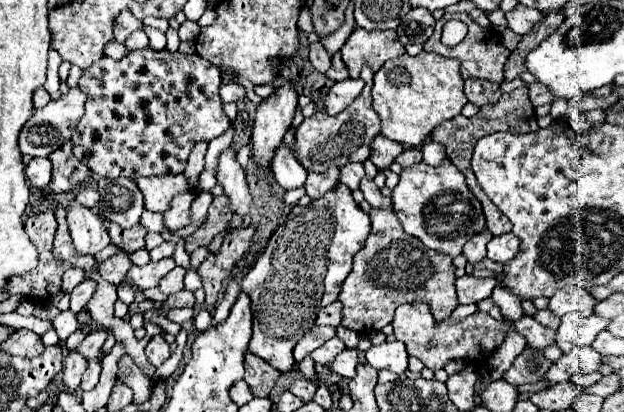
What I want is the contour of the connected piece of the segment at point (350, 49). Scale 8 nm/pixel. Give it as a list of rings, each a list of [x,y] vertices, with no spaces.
[[[354,28],[340,54],[350,76],[358,78],[362,66],[368,64],[372,70],[378,70],[386,60],[404,54],[404,46],[398,42],[394,30]]]

